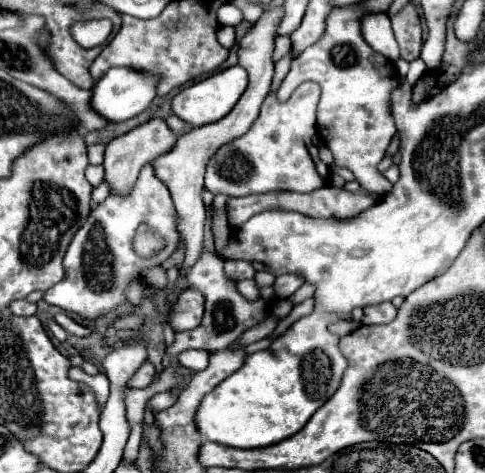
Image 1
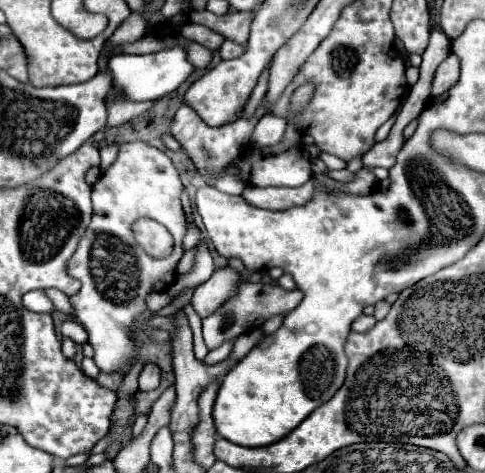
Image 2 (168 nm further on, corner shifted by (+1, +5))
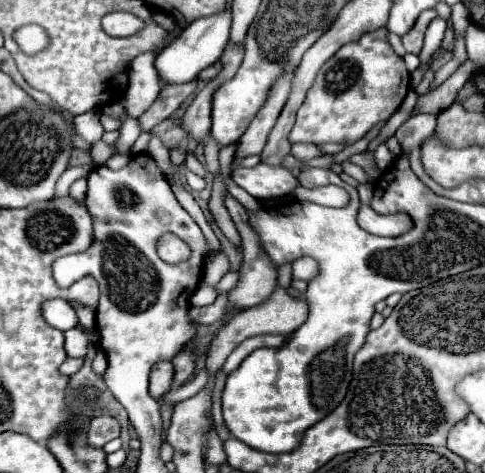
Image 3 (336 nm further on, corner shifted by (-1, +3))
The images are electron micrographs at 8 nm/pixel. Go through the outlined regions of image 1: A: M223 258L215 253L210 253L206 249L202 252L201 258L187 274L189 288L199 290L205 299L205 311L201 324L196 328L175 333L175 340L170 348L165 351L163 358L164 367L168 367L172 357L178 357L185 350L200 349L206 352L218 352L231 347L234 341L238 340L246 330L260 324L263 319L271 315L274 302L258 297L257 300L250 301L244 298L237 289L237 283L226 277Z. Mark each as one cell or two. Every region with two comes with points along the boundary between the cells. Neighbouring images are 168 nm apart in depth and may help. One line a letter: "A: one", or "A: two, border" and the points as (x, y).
A: one

